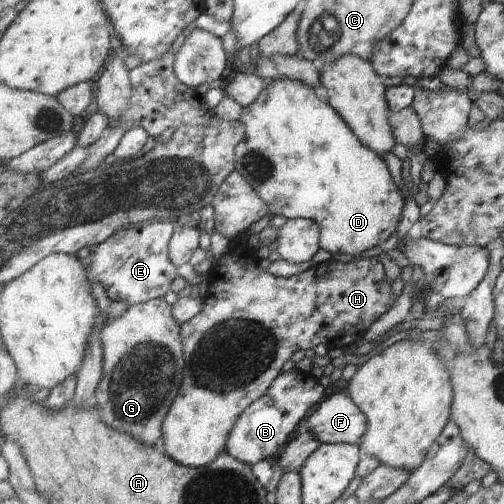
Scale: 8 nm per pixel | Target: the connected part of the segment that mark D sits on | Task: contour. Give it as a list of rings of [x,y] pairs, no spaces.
[[[272,78],[270,84],[264,88],[257,100],[250,106],[243,108],[240,114],[240,121],[246,125],[246,136],[244,141],[236,149],[236,172],[243,175],[256,189],[257,194],[263,198],[263,202],[269,206],[269,214],[281,216],[287,220],[305,218],[317,222],[320,227],[320,248],[328,251],[330,254],[347,254],[348,256],[359,256],[366,250],[383,244],[391,238],[391,234],[397,232],[399,220],[403,216],[406,196],[397,187],[389,166],[385,164],[381,155],[377,155],[371,147],[365,146],[363,142],[353,133],[351,127],[344,122],[344,119],[328,104],[323,93],[316,91],[307,83],[298,82],[296,79]]]

